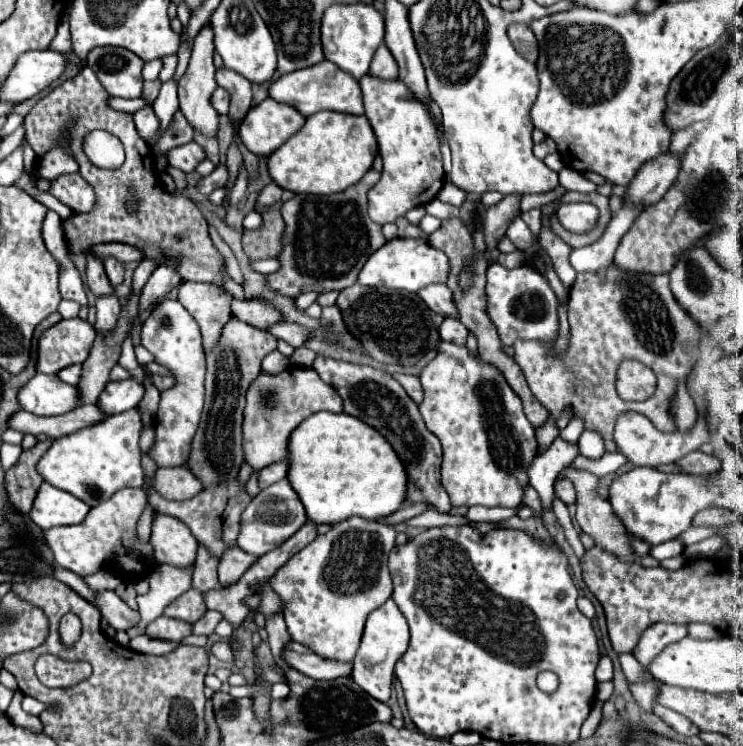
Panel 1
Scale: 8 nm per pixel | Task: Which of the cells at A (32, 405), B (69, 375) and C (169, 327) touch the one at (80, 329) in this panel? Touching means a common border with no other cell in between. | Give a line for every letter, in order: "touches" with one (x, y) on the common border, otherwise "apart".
A: touches (47, 373)
B: touches (69, 365)
C: apart

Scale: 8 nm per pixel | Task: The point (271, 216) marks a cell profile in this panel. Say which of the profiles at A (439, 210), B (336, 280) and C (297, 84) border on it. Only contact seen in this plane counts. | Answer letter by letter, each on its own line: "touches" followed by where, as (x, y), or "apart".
A: apart
B: touches (281, 232)
C: apart

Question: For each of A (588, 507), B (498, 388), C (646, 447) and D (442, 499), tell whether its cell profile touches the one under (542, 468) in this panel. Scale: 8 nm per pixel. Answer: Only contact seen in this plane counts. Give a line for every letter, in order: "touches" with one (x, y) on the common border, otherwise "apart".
A: touches (563, 468)
B: touches (529, 466)
C: apart
D: apart

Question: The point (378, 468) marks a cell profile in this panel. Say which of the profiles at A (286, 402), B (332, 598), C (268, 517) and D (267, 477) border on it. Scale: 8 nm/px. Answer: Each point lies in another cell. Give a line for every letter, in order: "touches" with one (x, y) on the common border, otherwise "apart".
A: touches (302, 421)
B: touches (358, 516)
C: touches (299, 497)
D: touches (288, 469)

